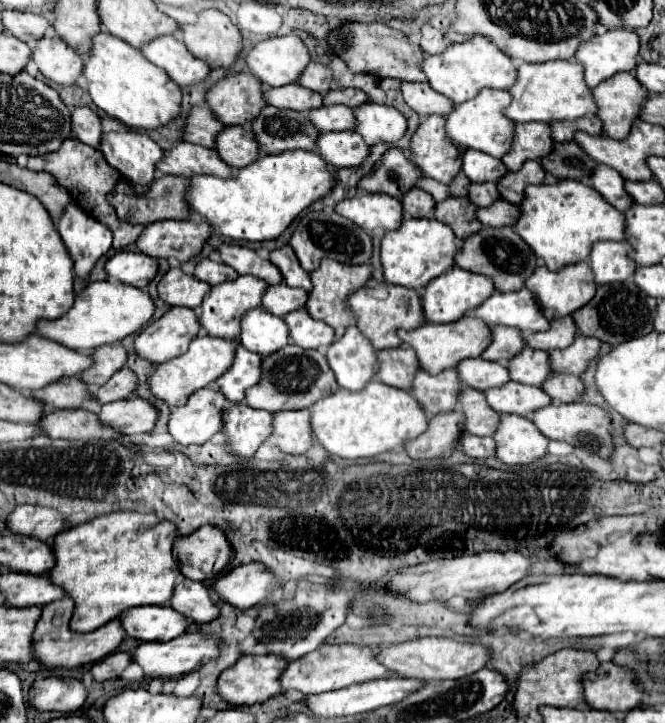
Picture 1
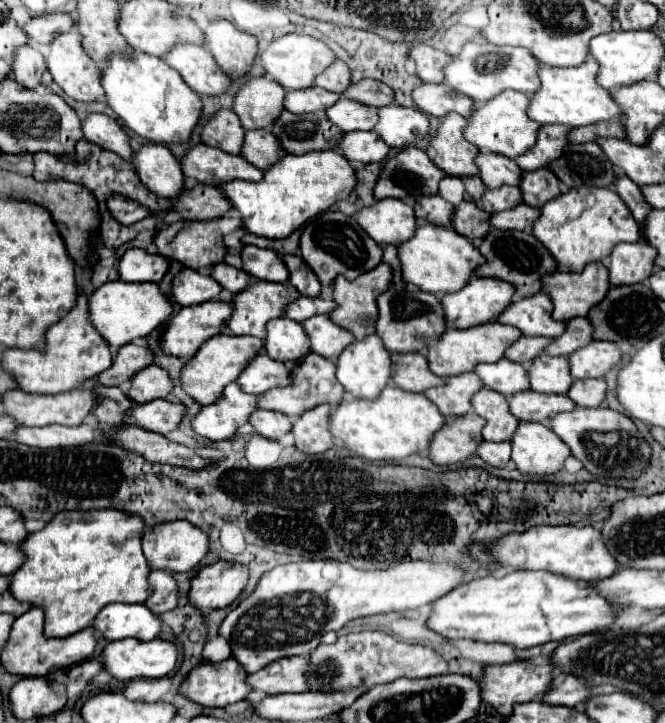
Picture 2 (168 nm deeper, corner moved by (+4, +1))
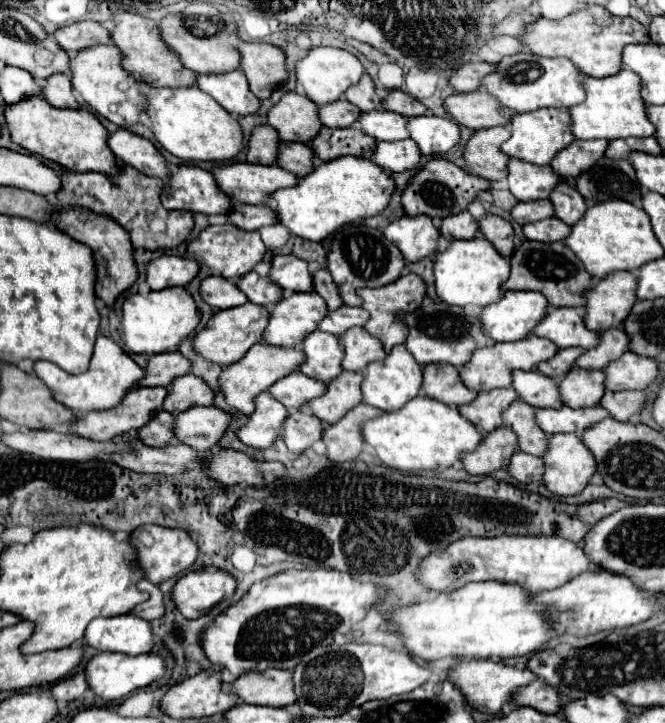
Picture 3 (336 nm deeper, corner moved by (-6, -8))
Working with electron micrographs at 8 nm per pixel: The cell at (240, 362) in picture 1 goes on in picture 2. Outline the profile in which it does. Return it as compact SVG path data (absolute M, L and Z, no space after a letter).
M266 354L250 360L246 370L236 380L248 394L264 394L272 388L284 388L292 384L292 370L284 362L272 360Z

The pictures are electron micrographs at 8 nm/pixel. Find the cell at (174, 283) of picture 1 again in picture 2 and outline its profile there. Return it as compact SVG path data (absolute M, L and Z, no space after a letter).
M182 268L172 284L174 284L174 298L182 306L202 304L222 294L222 286L210 274L196 272L192 268Z

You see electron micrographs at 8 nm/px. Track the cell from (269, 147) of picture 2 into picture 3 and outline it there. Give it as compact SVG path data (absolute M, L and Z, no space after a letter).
M278 143L276 165L284 171L290 171L296 177L304 177L312 171L314 155L312 149L304 143Z

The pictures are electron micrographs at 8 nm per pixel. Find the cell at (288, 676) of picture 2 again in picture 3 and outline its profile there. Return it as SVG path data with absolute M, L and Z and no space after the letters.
M268 669L262 673L248 673L232 683L226 683L224 691L236 693L240 701L252 705L284 707L296 703L296 693L292 691L292 671Z

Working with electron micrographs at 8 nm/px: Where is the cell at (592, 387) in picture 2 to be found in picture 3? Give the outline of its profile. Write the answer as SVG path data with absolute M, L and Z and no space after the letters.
M606 391L604 397L600 399L600 407L604 407L608 415L616 421L632 421L640 413L644 401L646 401L644 391L620 391L620 393Z

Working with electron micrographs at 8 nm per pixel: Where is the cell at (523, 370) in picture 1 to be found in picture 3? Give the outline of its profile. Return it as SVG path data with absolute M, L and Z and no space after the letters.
M572 367L560 379L560 399L566 407L580 409L598 405L604 395L604 373L596 369Z

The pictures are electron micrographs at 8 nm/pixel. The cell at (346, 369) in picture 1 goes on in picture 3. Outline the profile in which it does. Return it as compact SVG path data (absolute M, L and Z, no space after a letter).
M396 345L386 355L386 359L368 363L362 377L364 377L364 381L362 381L362 401L372 405L372 407L378 407L382 411L396 411L406 401L410 401L412 397L418 395L420 383L422 383L422 369L414 361L414 357L408 355L404 345Z

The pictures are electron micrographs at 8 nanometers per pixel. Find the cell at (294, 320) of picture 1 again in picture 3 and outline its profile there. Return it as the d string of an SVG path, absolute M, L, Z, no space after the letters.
M352 327L344 335L338 335L344 347L342 367L346 371L364 371L364 367L374 359L384 359L384 349L378 339L368 335L362 327Z

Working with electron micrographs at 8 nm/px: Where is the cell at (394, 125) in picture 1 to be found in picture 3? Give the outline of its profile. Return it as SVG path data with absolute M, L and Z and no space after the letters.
M434 115L408 119L408 133L410 133L410 139L416 141L420 155L424 157L444 155L460 139L458 125L452 119L434 117Z

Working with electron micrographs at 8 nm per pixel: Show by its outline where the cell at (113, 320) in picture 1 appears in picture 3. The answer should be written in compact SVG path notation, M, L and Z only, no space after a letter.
M172 287L162 291L150 291L146 297L140 293L126 297L126 301L122 303L122 321L118 333L130 353L156 355L174 351L178 343L196 329L198 321L200 313L194 299L186 293L186 289Z

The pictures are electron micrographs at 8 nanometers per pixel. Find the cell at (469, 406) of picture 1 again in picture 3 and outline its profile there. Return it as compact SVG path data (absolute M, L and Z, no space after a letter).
M514 401L502 413L504 427L510 427L518 437L518 451L530 453L536 457L544 455L546 449L546 433L534 421L534 407L524 401Z

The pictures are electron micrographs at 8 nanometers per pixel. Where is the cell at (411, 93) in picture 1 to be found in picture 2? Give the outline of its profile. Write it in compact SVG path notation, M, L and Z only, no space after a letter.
M422 84L412 92L412 96L422 112L438 118L446 116L448 112L458 112L460 116L468 118L474 112L474 102L468 96L454 92L446 84Z

